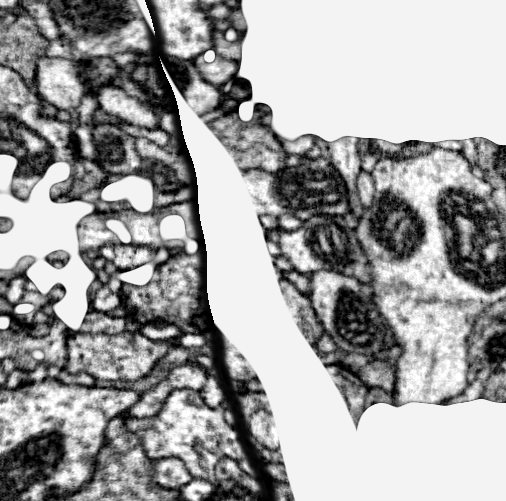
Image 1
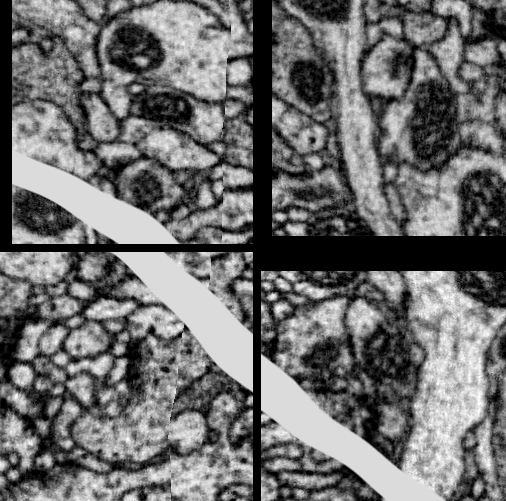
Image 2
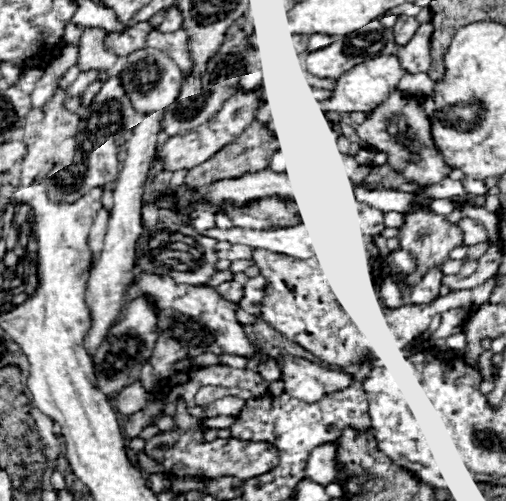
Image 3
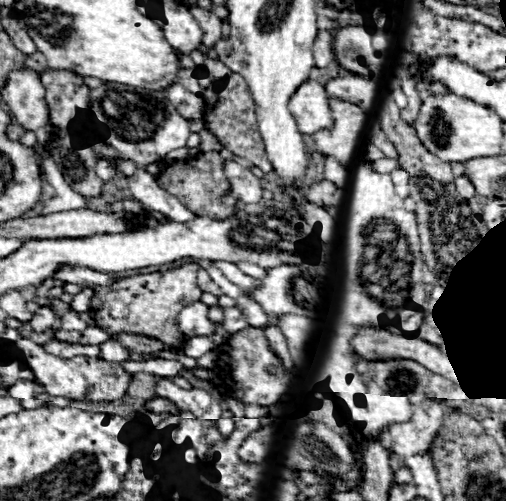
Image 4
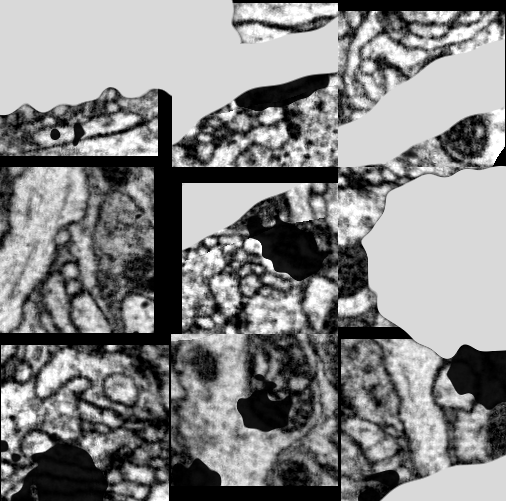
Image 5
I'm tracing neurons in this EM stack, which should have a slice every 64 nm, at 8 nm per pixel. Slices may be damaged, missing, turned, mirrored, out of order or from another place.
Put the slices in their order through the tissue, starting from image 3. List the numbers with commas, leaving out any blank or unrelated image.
3, 2, 5, 1, 4

